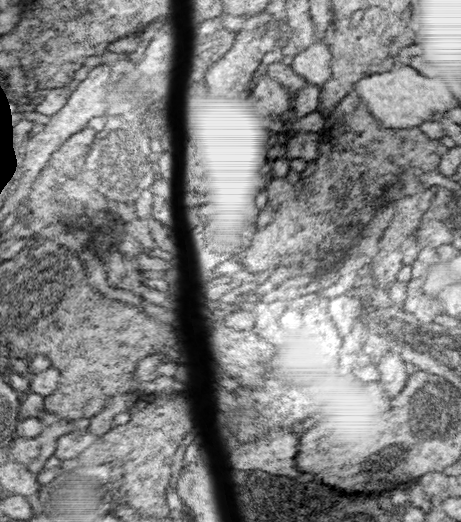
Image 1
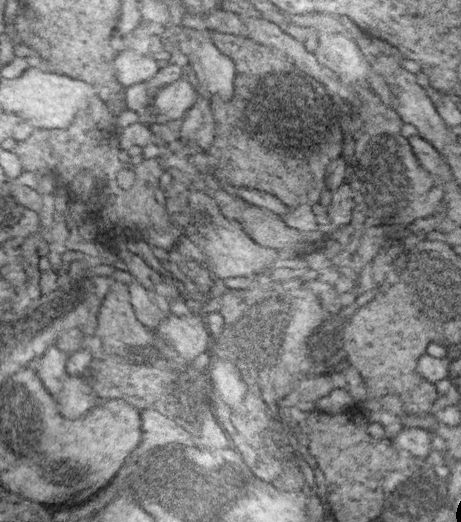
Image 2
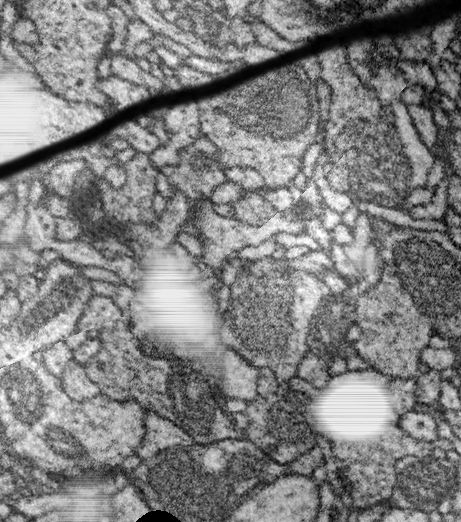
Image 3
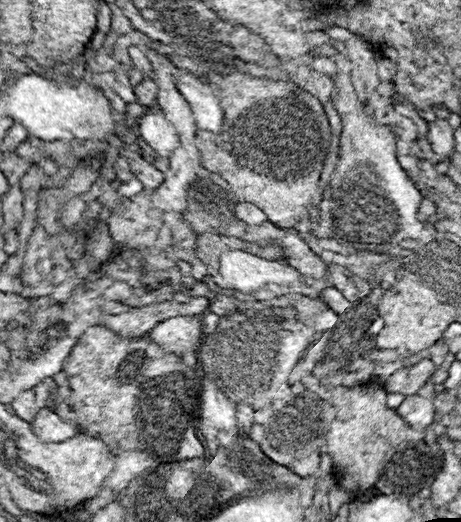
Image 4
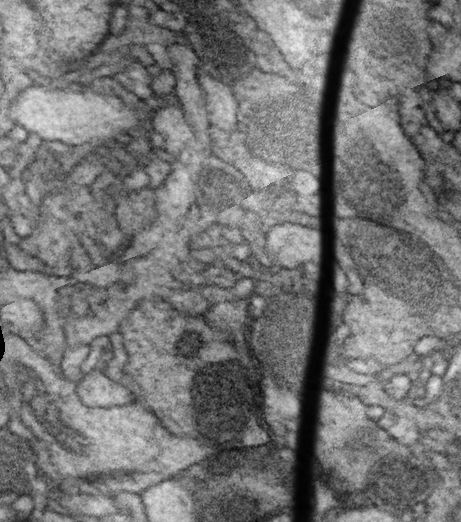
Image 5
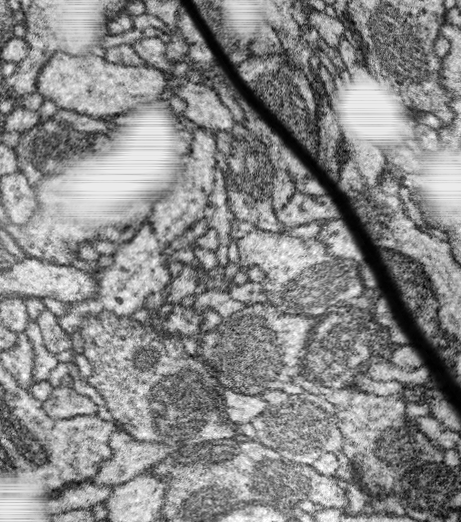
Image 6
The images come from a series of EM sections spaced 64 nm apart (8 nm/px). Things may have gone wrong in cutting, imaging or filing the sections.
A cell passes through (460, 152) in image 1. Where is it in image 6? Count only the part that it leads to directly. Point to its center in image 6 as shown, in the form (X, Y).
(1, 162)

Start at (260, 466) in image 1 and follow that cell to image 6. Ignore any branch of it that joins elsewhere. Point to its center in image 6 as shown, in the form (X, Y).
(132, 458)

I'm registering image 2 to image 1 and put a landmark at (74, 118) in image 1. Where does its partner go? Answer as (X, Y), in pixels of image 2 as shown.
(429, 126)

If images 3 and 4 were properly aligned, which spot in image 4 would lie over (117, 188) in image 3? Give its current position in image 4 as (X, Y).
(124, 220)

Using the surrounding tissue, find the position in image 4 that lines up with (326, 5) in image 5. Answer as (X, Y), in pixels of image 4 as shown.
(322, 6)

